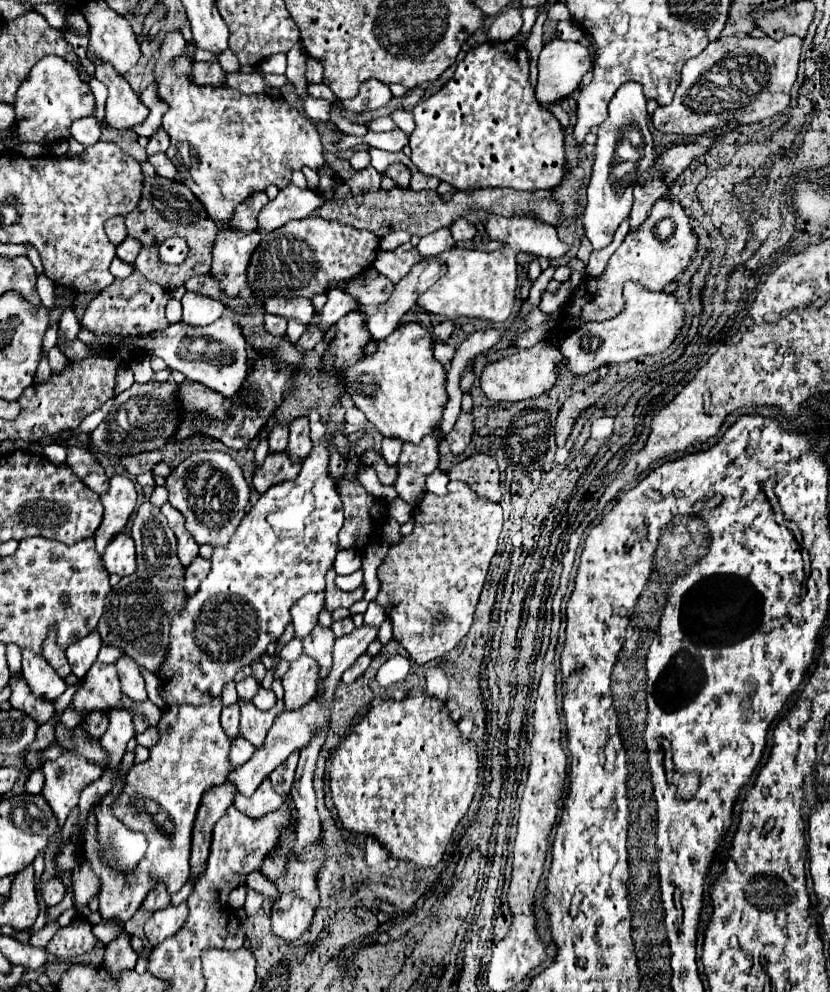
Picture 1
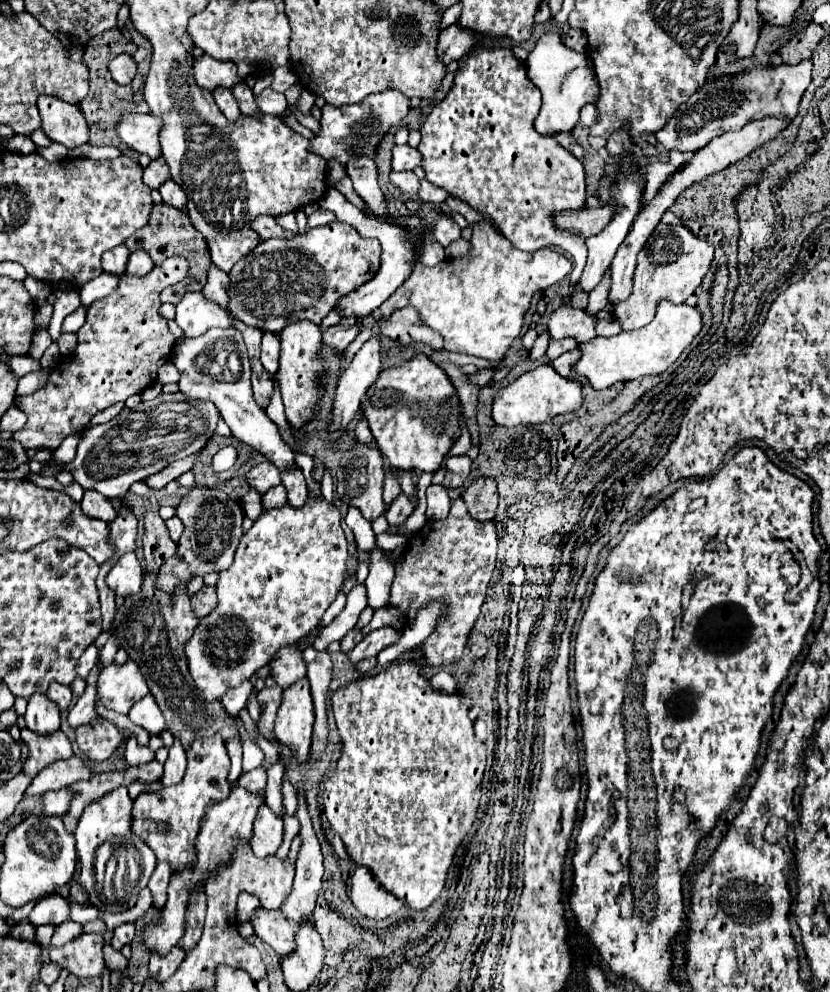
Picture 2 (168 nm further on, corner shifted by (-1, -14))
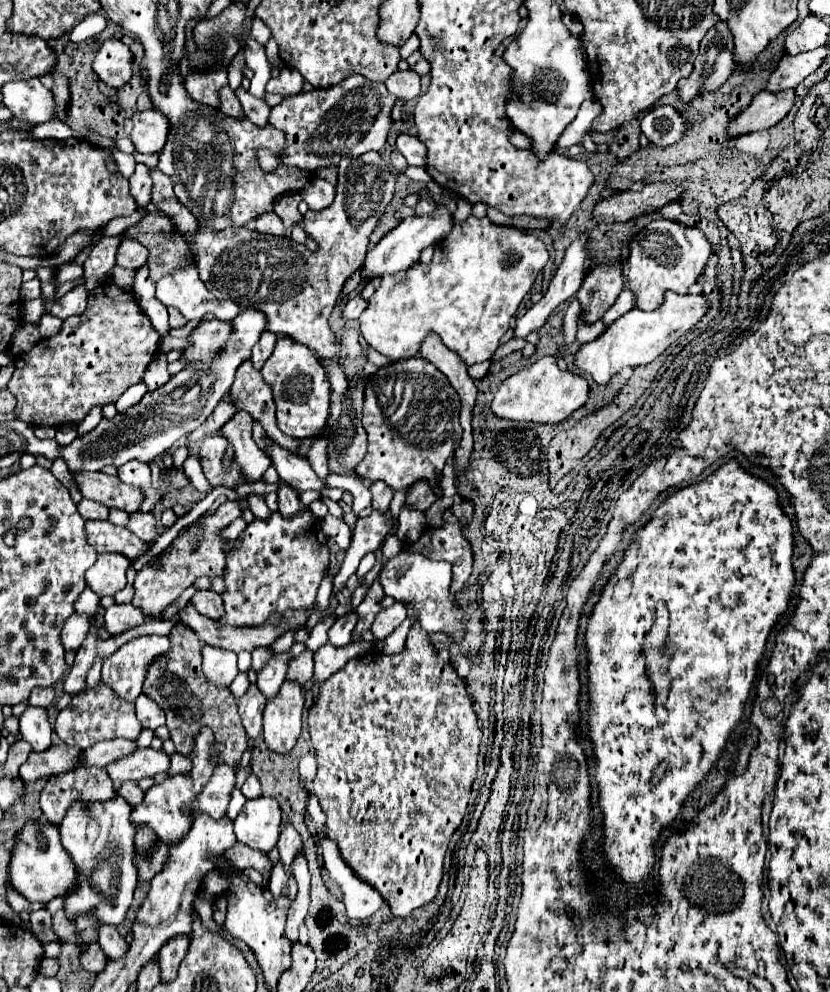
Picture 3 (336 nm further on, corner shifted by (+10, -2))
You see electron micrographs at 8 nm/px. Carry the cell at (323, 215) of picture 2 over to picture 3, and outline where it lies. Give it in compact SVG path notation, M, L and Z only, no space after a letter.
M313 178L311 184L307 184L305 190L301 190L301 196L311 210L323 210L335 198L335 184L321 178Z

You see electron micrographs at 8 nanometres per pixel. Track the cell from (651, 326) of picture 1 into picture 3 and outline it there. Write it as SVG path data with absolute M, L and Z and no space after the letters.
M675 292L665 294L665 302L653 312L629 310L619 320L615 320L595 342L585 344L577 356L575 366L589 374L597 384L609 384L613 374L621 372L623 368L641 366L653 362L659 354L663 354L679 336L683 336L689 328L693 328L709 310L709 300L705 296L685 294L679 296Z

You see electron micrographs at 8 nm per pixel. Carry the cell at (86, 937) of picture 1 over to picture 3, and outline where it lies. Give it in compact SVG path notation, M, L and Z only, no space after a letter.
M91 944L83 954L81 954L81 966L91 972L91 974L99 974L101 970L105 970L105 964L107 964L107 958L103 954L103 950L95 944Z

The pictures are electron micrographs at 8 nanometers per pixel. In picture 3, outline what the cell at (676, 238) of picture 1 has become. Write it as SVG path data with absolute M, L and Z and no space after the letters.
M653 220L647 228L643 228L633 240L631 240L631 256L627 260L627 278L629 278L629 290L637 294L637 306L639 310L657 310L661 306L663 296L667 290L677 292L677 294L687 294L689 286L697 282L701 276L707 260L711 254L711 244L707 242L705 234L699 228L689 228L681 226L679 222L671 220Z

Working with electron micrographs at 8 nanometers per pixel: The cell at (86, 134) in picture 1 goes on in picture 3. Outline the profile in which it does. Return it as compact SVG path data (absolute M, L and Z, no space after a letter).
M39 78L7 82L1 90L3 106L19 120L41 124L53 118L55 102L53 94L41 84Z

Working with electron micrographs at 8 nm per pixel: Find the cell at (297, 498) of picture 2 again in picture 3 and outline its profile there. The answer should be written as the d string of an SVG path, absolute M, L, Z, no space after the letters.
M279 482L279 484L281 484L279 490L277 490L277 494L279 494L279 514L285 514L285 516L293 518L293 514L299 514L301 510L307 510L307 506L301 504L299 496L295 494L295 490L291 486L287 486L285 482Z

